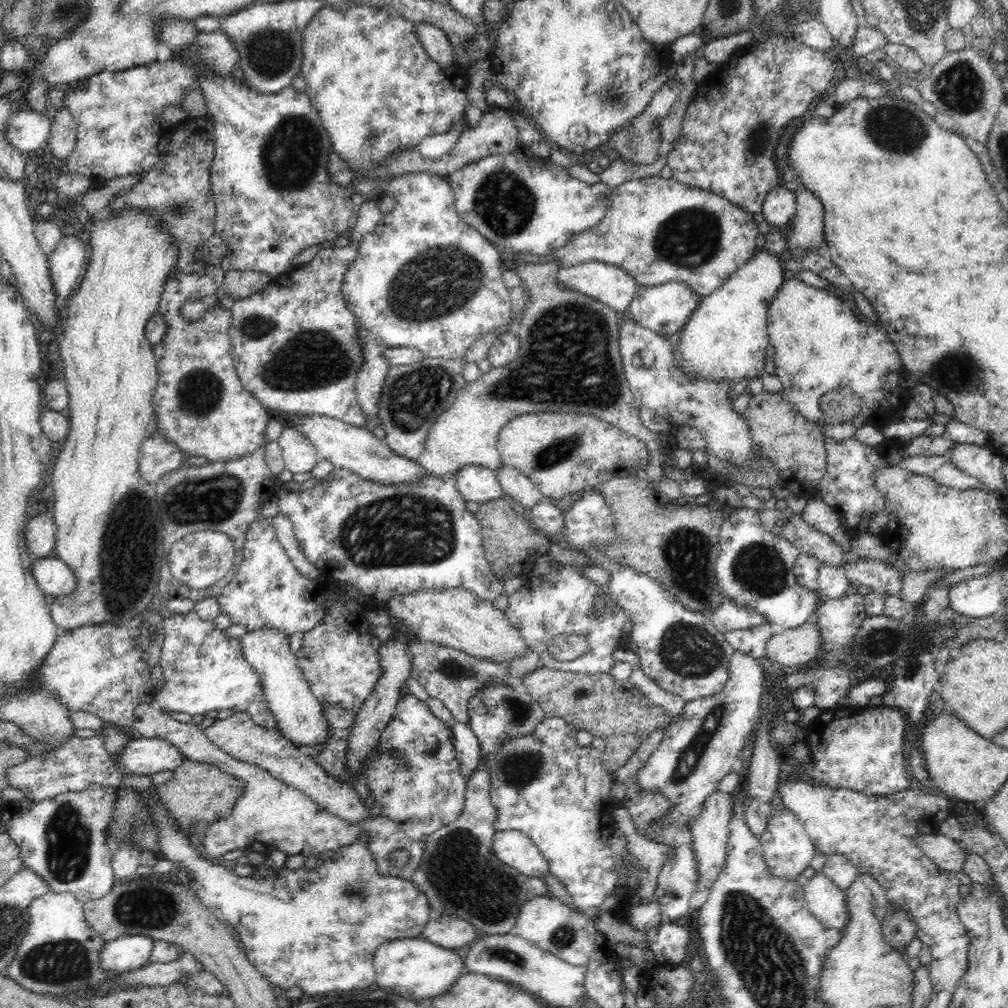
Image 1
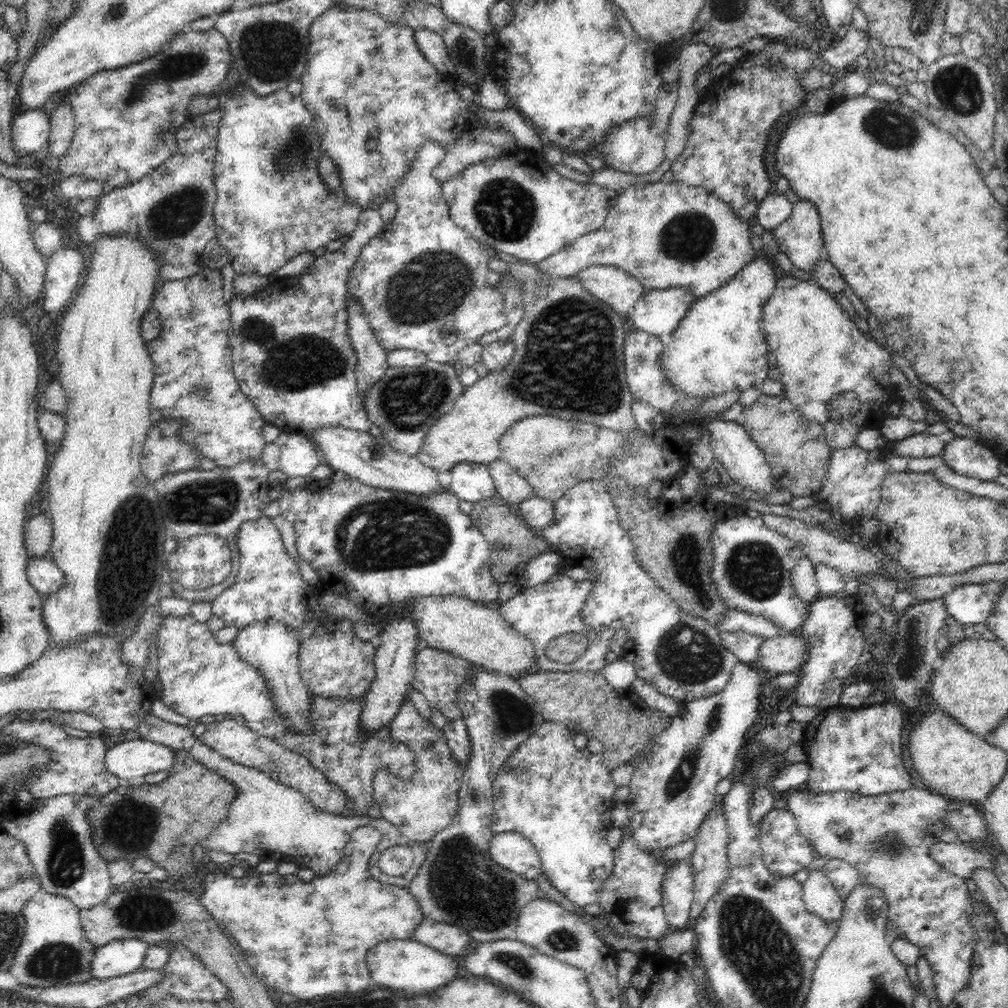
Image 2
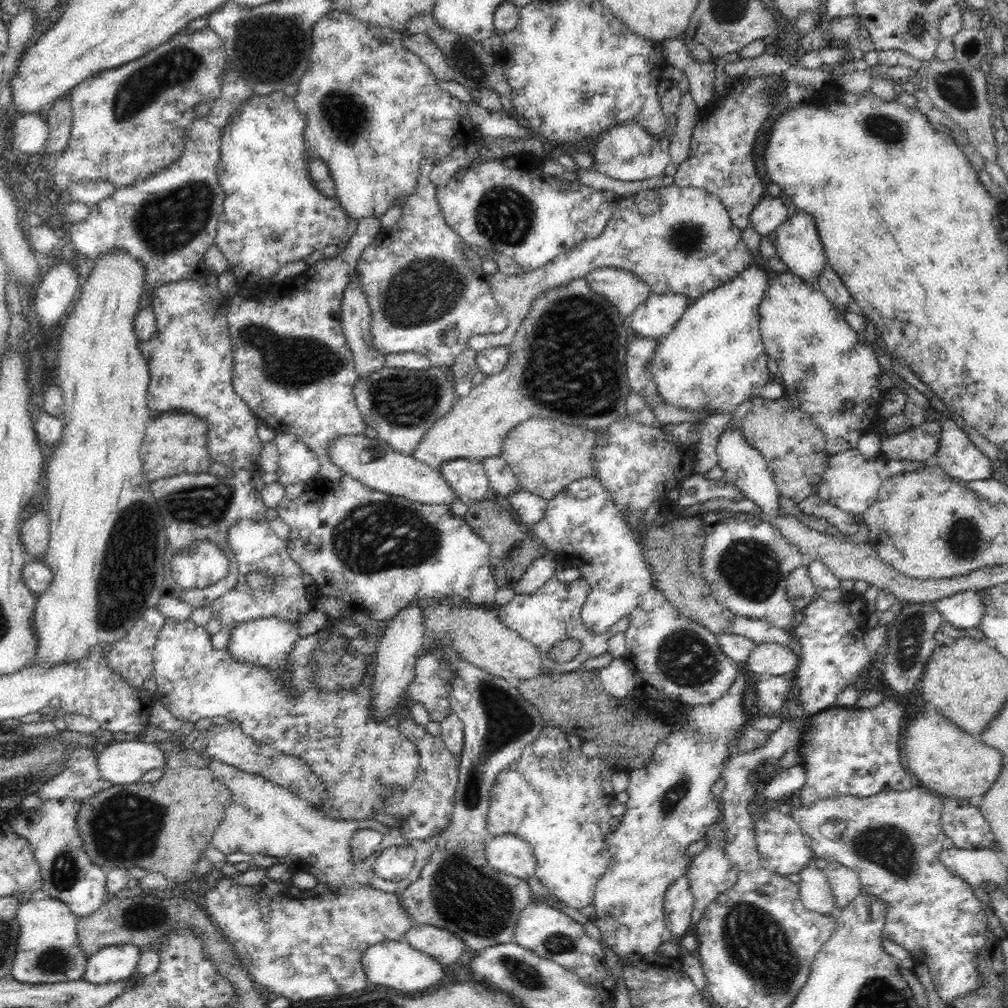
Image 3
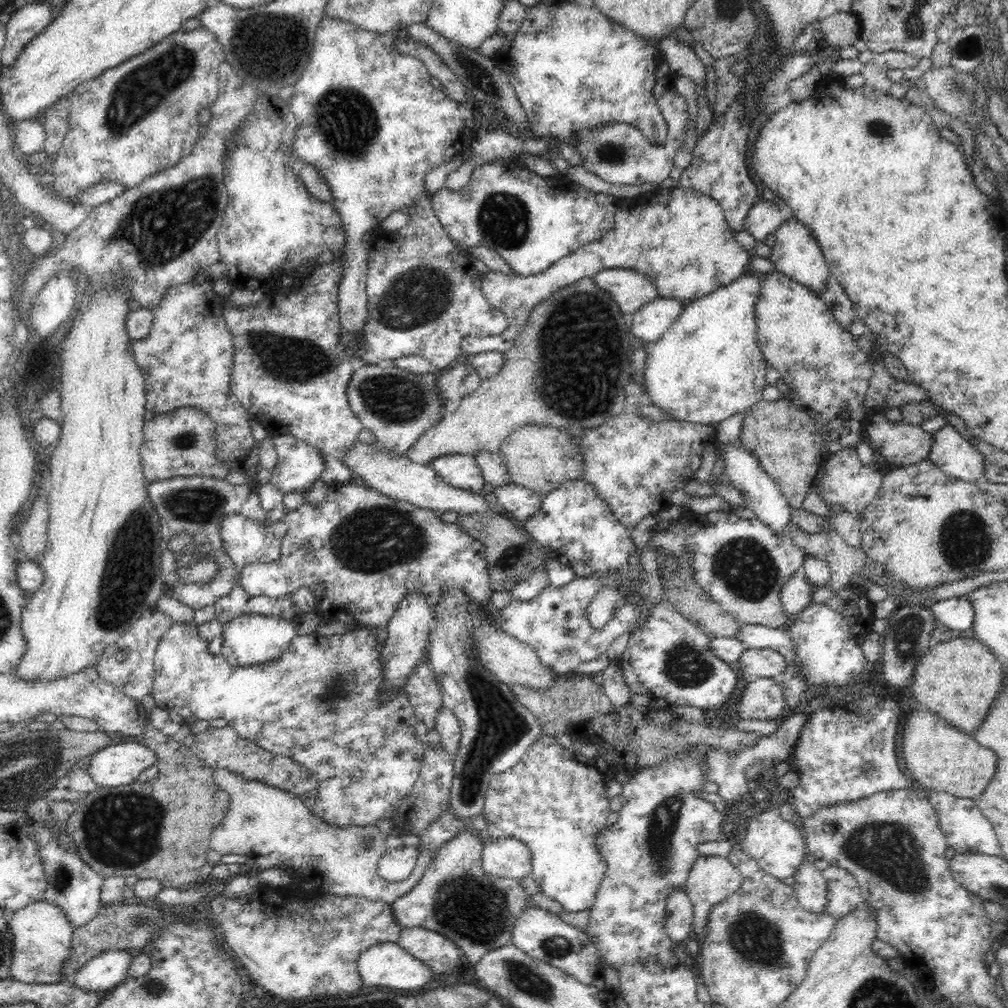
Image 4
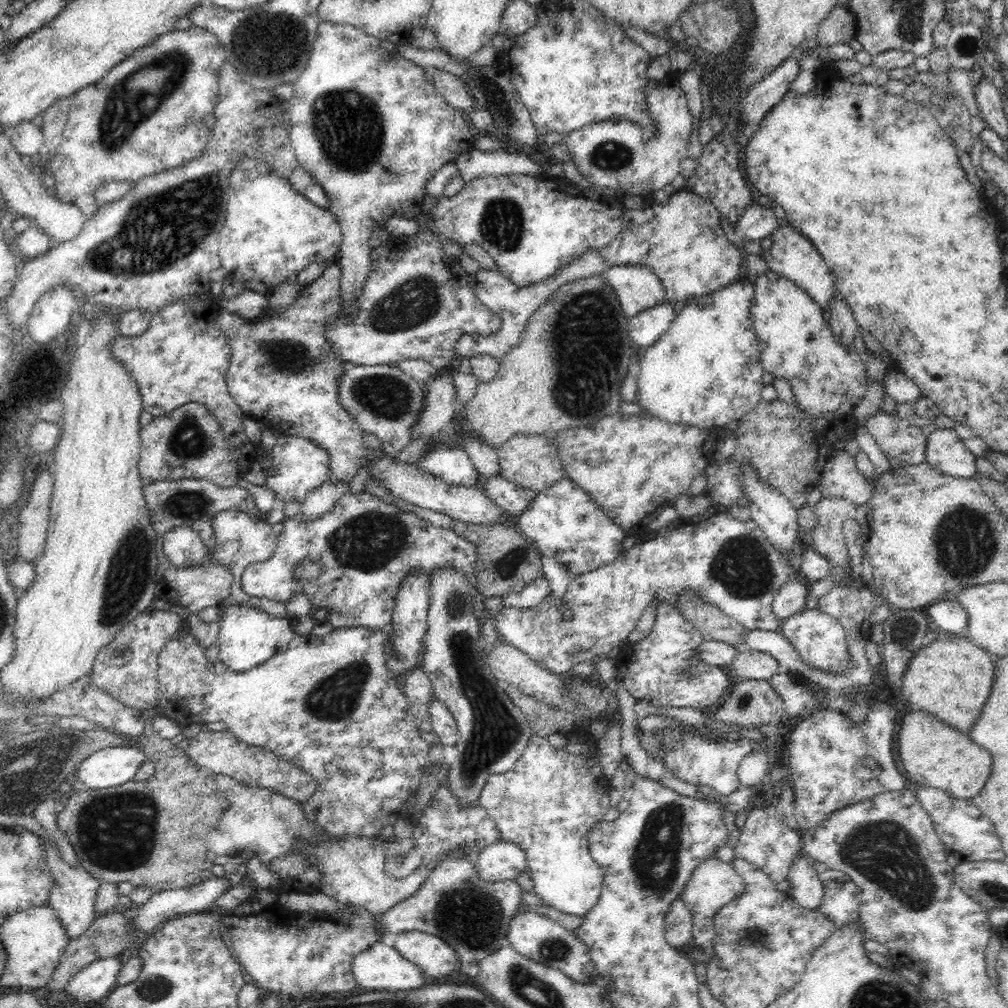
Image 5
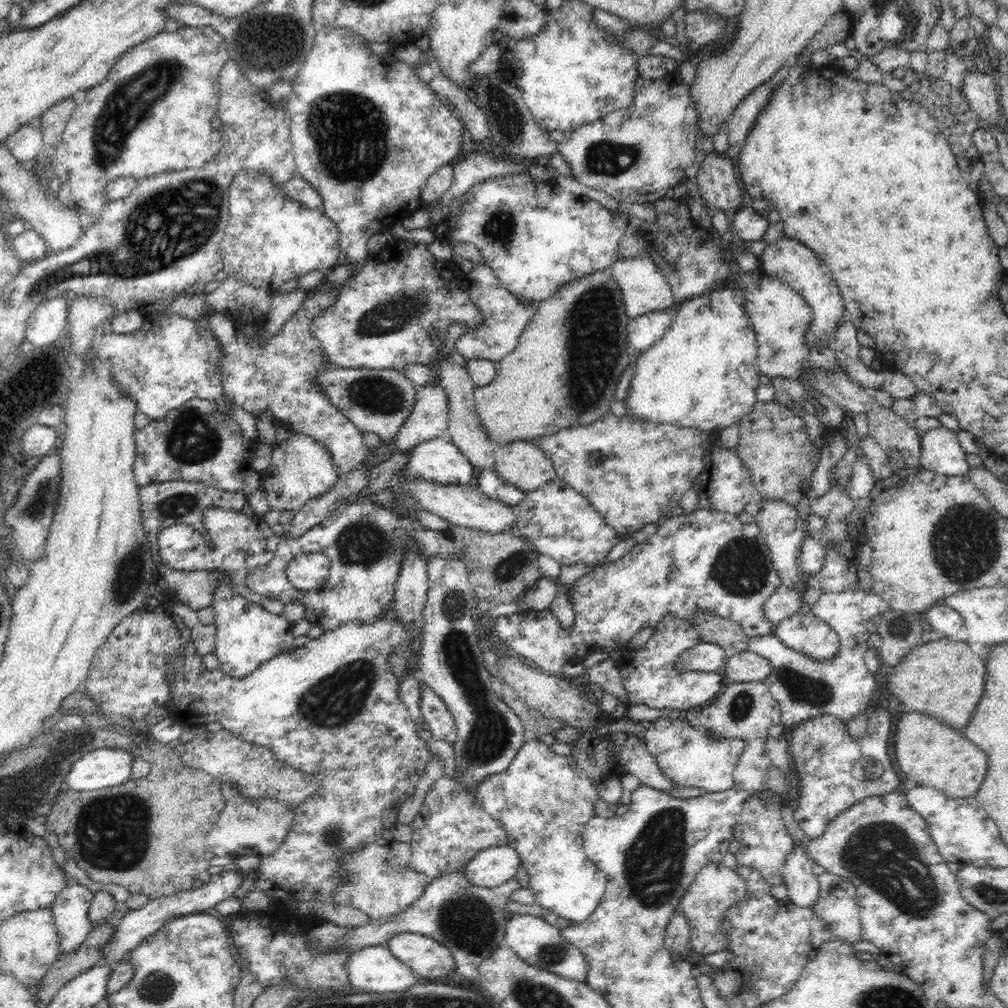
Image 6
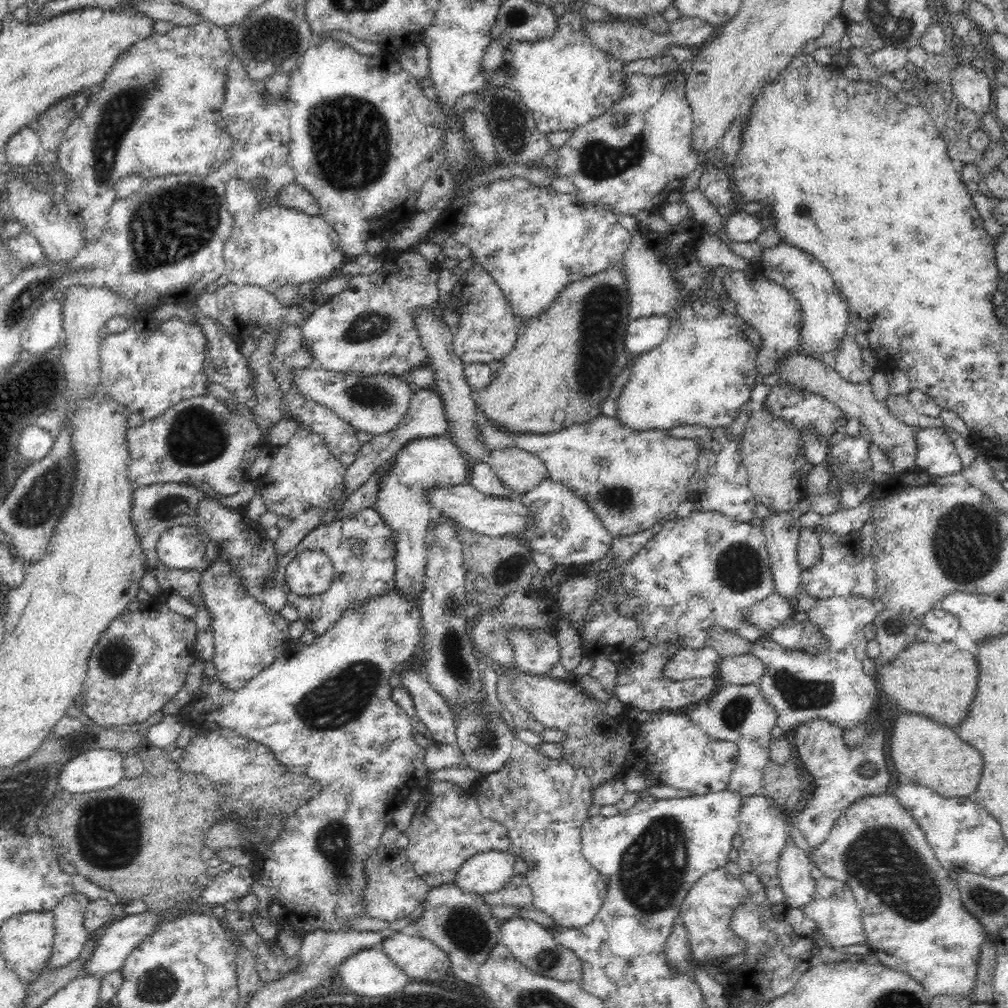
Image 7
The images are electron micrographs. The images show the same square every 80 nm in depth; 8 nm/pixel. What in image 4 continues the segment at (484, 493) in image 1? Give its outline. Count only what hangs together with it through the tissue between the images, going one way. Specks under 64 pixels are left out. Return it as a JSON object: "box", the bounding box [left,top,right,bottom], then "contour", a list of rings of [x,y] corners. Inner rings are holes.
{"box":[429,454,485,493],"contour":[[[449,454],[439,456],[429,465],[441,476],[444,482],[458,488],[480,493],[485,478],[475,456],[470,454]]]}

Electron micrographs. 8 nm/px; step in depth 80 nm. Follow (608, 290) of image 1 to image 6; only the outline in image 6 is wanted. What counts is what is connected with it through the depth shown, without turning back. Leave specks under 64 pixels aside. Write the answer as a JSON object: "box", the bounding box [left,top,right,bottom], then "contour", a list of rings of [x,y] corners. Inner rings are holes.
{"box":[609,252,678,319],"contour":[[[648,252],[644,256],[636,256],[630,260],[619,260],[609,268],[609,271],[622,292],[629,319],[636,319],[655,311],[677,308],[678,302],[674,299],[672,288]]]}

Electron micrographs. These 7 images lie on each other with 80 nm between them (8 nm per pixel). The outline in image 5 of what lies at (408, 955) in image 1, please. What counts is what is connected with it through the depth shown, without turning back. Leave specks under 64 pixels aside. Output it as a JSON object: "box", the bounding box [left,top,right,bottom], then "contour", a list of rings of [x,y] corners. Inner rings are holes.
{"box":[351,941,427,990],"contour":[[[380,941],[357,954],[351,967],[358,986],[366,990],[414,990],[427,978],[392,944],[386,946]]]}

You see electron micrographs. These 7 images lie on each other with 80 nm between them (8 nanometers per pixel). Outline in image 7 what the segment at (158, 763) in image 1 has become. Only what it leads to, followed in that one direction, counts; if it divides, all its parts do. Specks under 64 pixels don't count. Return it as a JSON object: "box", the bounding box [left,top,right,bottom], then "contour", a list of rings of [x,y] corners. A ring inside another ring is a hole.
{"box":[58,749,124,794],"contour":[[[107,749],[82,752],[58,773],[58,786],[70,794],[113,788],[124,777],[124,753]]]}

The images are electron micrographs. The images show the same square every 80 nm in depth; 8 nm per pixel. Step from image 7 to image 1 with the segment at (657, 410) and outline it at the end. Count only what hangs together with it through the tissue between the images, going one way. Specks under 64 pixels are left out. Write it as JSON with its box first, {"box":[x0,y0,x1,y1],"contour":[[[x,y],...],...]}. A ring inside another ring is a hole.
{"box":[674,250,784,383],"contour":[[[760,250],[720,288],[703,297],[674,341],[675,358],[683,372],[690,372],[687,376],[691,378],[707,378],[716,383],[761,377],[769,344],[768,308],[784,284],[784,276],[781,255]]]}

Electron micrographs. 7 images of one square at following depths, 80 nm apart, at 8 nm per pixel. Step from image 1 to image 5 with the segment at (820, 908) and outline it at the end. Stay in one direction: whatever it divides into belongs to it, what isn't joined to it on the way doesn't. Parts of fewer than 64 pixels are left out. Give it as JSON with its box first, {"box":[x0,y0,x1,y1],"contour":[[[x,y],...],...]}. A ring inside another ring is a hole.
{"box":[788,853,824,911],"contour":[[[800,853],[794,857],[794,864],[788,872],[790,888],[788,893],[802,907],[814,911],[820,906],[824,887],[813,862]]]}

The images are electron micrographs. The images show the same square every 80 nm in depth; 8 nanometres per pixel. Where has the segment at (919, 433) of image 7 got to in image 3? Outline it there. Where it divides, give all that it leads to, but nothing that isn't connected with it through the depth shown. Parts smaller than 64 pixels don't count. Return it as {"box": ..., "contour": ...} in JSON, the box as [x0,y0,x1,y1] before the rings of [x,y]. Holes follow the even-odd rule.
{"box":[933,411,996,482],"contour":[[[935,411],[941,426],[938,450],[933,462],[952,478],[970,482],[990,479],[996,469],[986,454],[982,454],[964,429],[950,417]]]}

